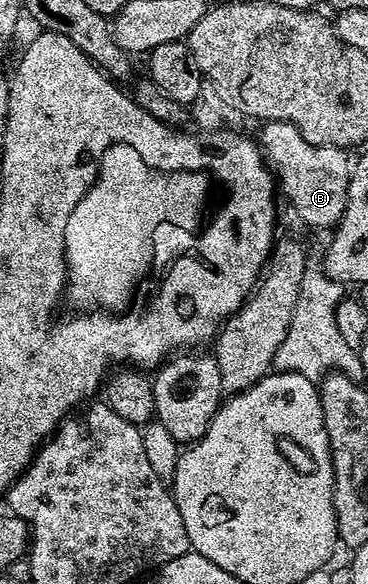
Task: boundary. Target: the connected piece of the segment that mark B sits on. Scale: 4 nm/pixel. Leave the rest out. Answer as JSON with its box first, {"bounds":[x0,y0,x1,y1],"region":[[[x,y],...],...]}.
{"bounds":[259,122,351,231],"region":[[[267,122],[260,127],[259,145],[262,155],[271,167],[276,185],[285,193],[293,210],[309,226],[328,231],[336,227],[345,211],[345,196],[349,193],[351,158],[340,146],[316,146],[286,122]]]}

